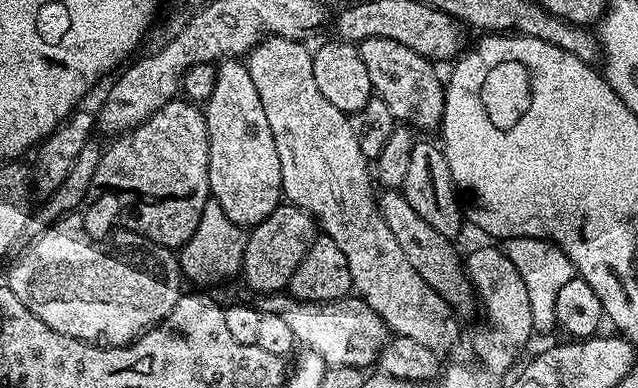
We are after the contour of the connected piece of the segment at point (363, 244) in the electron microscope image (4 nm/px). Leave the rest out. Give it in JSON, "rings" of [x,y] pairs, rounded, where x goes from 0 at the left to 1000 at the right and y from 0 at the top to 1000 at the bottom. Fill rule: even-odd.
{"rings":[[[415,95],[386,142],[389,191],[392,204],[398,204],[398,224],[404,224],[404,245],[411,255],[411,286],[417,286],[417,307],[423,314],[423,348],[429,348],[429,379],[436,379],[436,420],[442,420],[442,482],[439,492],[444,515],[453,528],[464,528],[473,544],[487,549],[497,582],[505,593],[506,608],[524,616],[524,626],[530,626],[530,639],[534,642],[536,657],[542,657],[542,678],[549,678],[553,747],[561,758],[564,773],[572,776],[586,802],[592,802],[596,820],[607,832],[610,851],[619,866],[649,874],[654,884],[661,884],[661,894],[674,894],[674,905],[680,905],[687,915],[696,915],[701,899],[708,899],[719,884],[721,838],[708,820],[712,807],[702,778],[694,776],[668,732],[661,719],[661,709],[655,709],[655,698],[649,698],[649,688],[643,688],[643,668],[636,668],[636,655],[630,649],[630,637],[624,637],[624,616],[618,616],[611,585],[605,585],[605,564],[596,552],[591,500],[588,495],[583,500],[586,466],[580,454],[580,415],[578,407],[567,399],[567,379],[561,369],[561,348],[555,348],[550,299],[530,286],[530,276],[524,276],[524,265],[517,265],[517,255],[511,255],[511,245],[505,245],[505,235],[498,227],[498,214],[492,206],[489,137],[476,116],[481,113],[475,103],[456,106],[447,95]]]}

